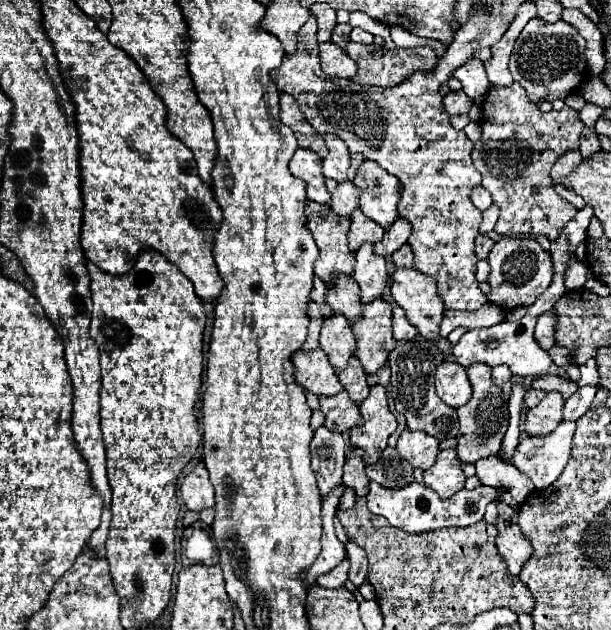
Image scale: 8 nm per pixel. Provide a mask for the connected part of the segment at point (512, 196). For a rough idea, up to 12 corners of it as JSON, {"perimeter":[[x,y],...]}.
{"perimeter":[[518,82],[482,102],[472,162],[498,234],[550,242],[576,216],[550,170],[584,122]]}

